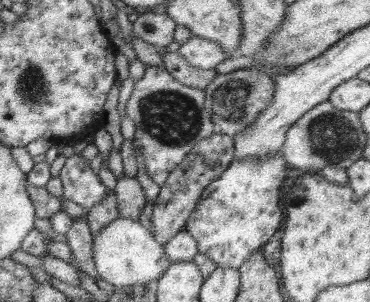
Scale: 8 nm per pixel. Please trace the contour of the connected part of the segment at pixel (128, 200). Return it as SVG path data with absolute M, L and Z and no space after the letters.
M123 174L117 179L113 193L116 196L119 217L139 221L147 201L138 180Z

